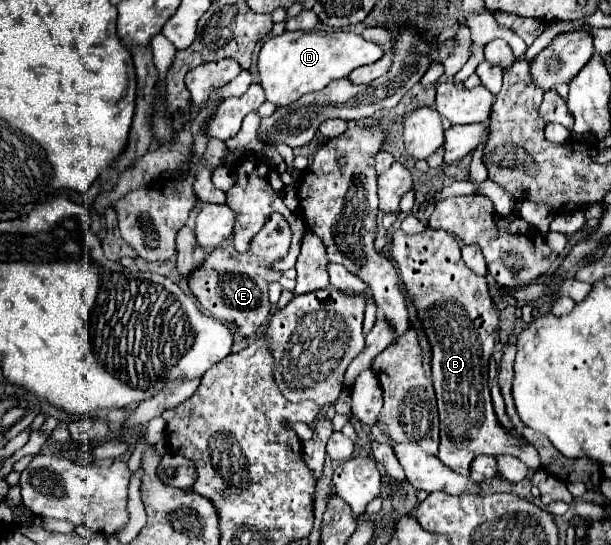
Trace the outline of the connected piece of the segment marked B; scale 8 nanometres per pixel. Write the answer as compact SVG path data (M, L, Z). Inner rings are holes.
M393 230L387 240L389 256L397 264L405 294L413 302L433 350L431 378L441 422L437 458L463 476L469 476L469 464L479 454L511 454L521 458L531 470L539 470L541 460L533 444L525 438L515 438L493 410L487 364L499 340L501 314L491 300L487 278L465 266L459 242L445 230L425 230L415 236Z

